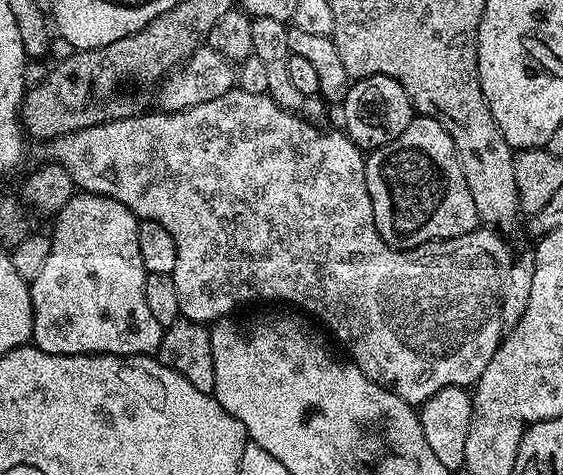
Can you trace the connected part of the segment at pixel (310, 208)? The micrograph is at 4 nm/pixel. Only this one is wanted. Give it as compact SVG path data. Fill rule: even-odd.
M233 89L222 93L222 97L214 97L214 101L202 101L202 105L194 105L185 111L152 114L131 115L122 121L110 121L94 125L90 129L78 129L57 139L49 139L46 143L47 158L62 164L77 188L83 189L89 195L105 195L114 201L120 201L122 205L126 205L126 209L136 214L137 219L159 221L162 229L166 229L166 233L174 237L178 261L171 276L178 292L178 305L183 318L212 325L231 316L235 307L242 306L247 299L252 299L255 295L260 299L281 299L284 302L281 304L291 305L309 316L317 315L332 330L331 338L344 343L345 349L348 350L347 358L356 363L358 369L362 369L362 373L370 377L370 381L394 392L398 397L402 397L402 401L419 405L434 397L438 389L468 389L479 381L482 369L490 365L494 353L500 348L502 338L500 290L504 288L514 258L514 251L504 244L503 234L492 229L477 229L462 237L439 239L437 243L424 243L420 247L389 247L374 225L370 193L366 189L365 152L357 147L354 141L350 141L343 130L323 131L315 122L297 115L295 111L280 107L269 95Z

